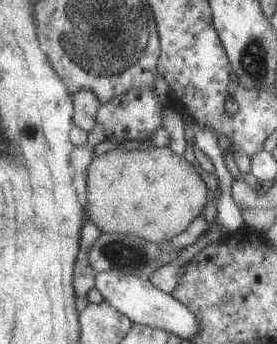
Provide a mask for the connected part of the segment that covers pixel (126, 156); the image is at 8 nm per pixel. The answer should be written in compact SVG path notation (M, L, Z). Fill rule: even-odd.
M116 146L101 155L93 156L87 167L84 202L88 210L87 221L101 233L132 234L159 246L162 240L170 240L184 231L206 203L206 185L194 171L194 167L182 155L163 148L139 149L137 146Z

